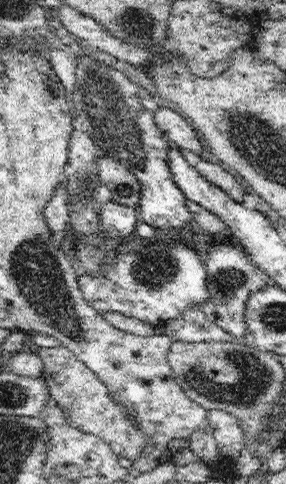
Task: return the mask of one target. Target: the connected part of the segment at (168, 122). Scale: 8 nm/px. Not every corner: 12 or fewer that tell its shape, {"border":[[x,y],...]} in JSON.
{"border":[[161,106],[154,121],[169,142],[197,155],[196,130],[178,112]]}

